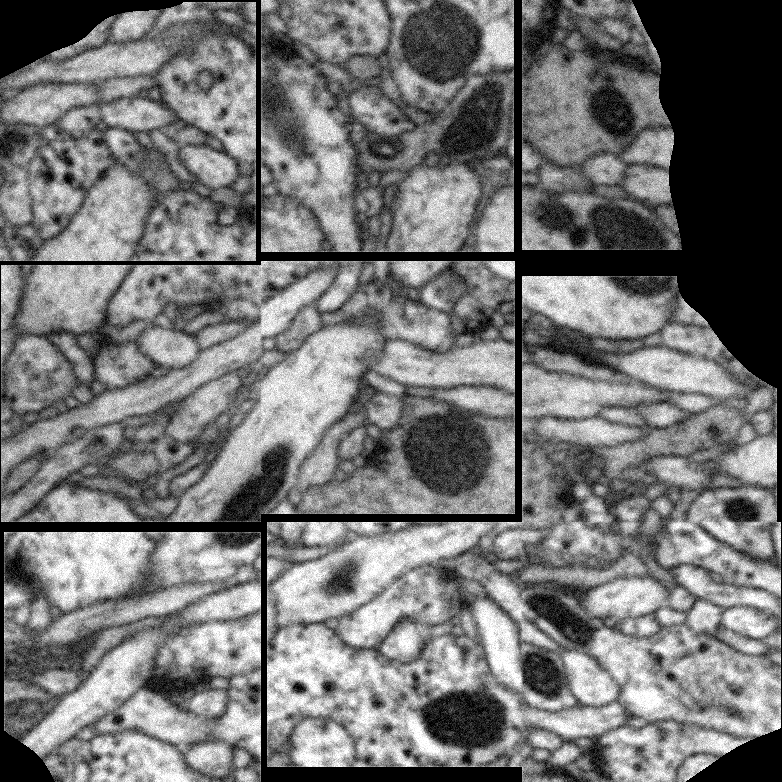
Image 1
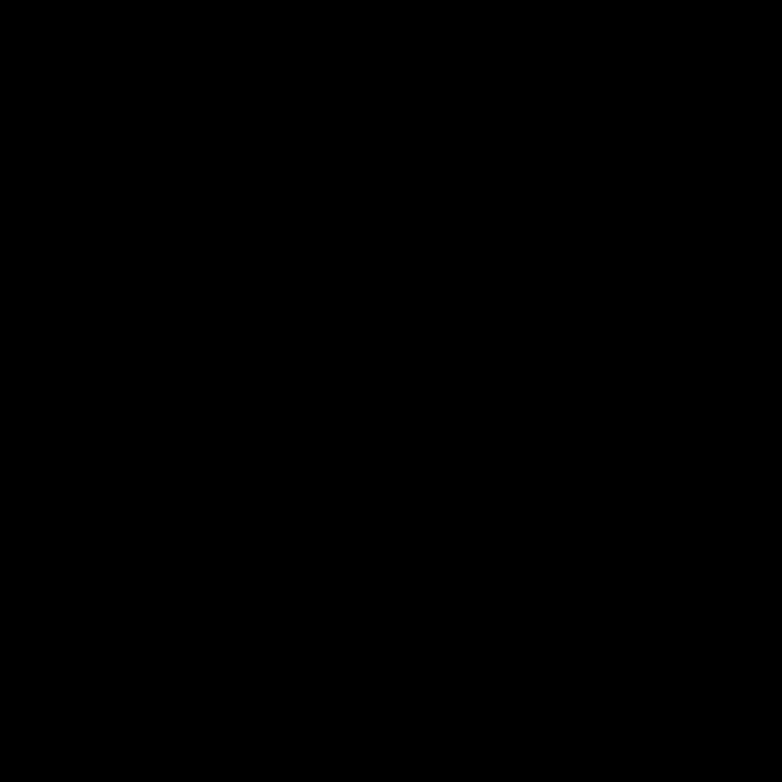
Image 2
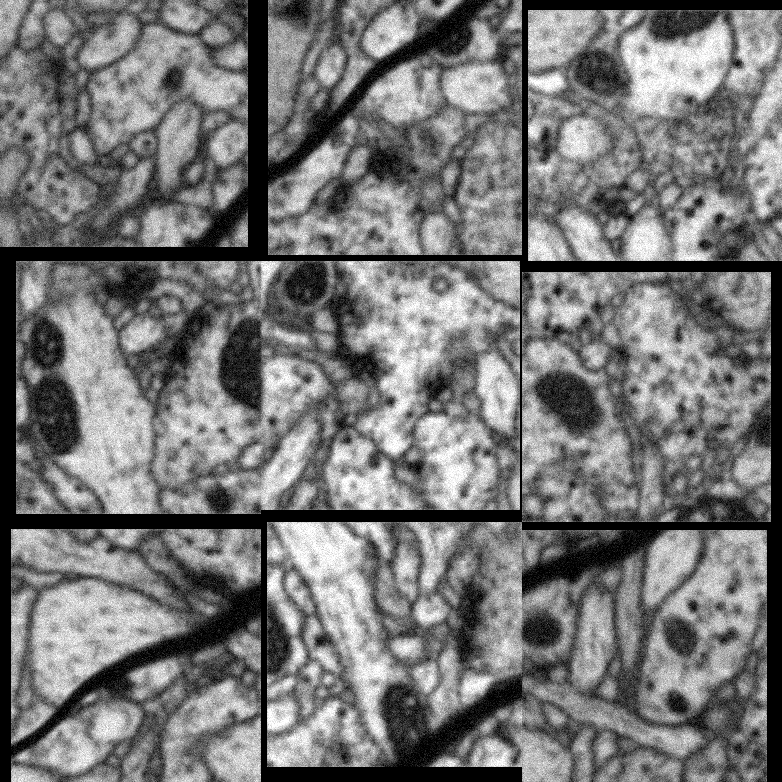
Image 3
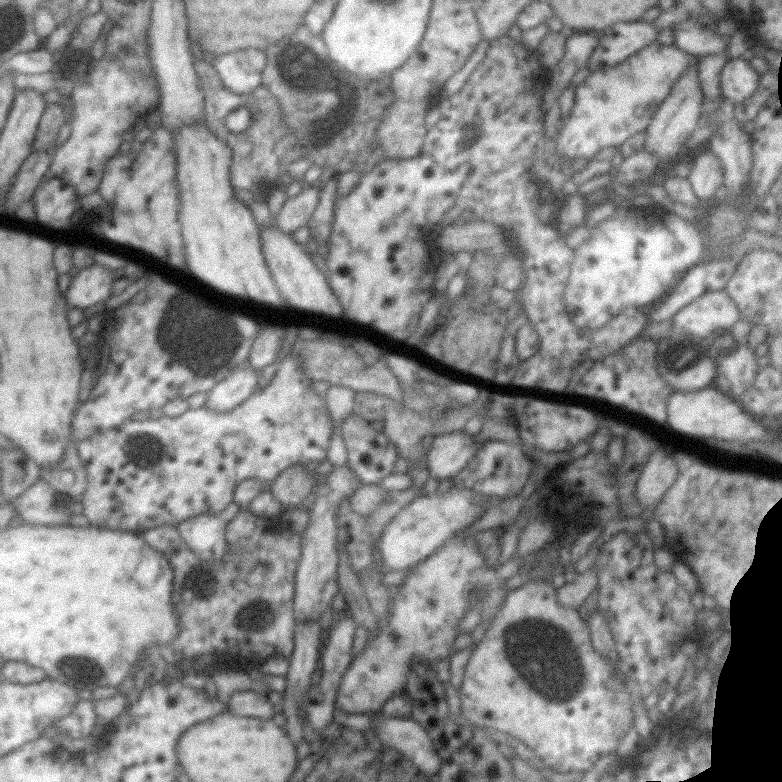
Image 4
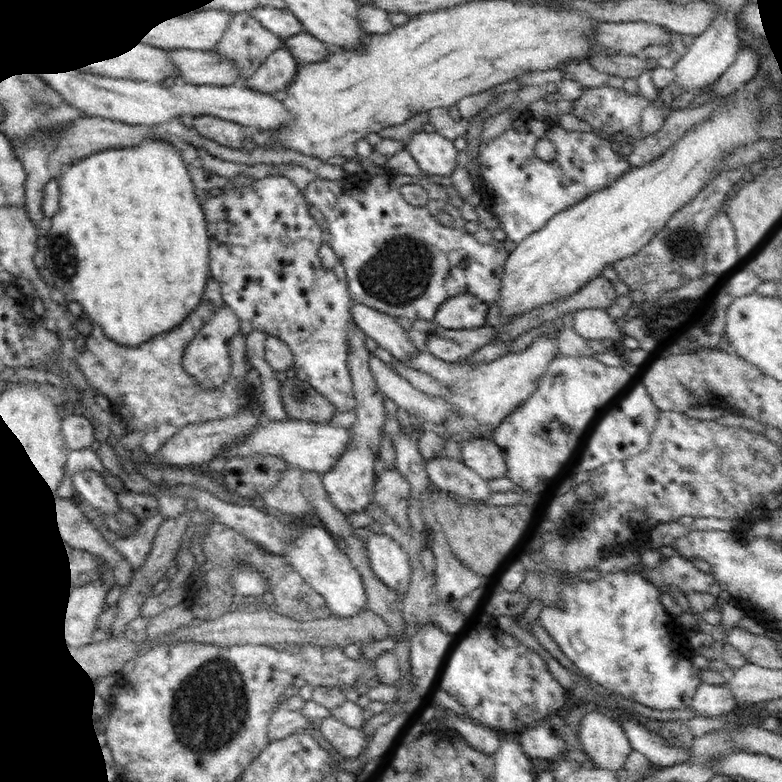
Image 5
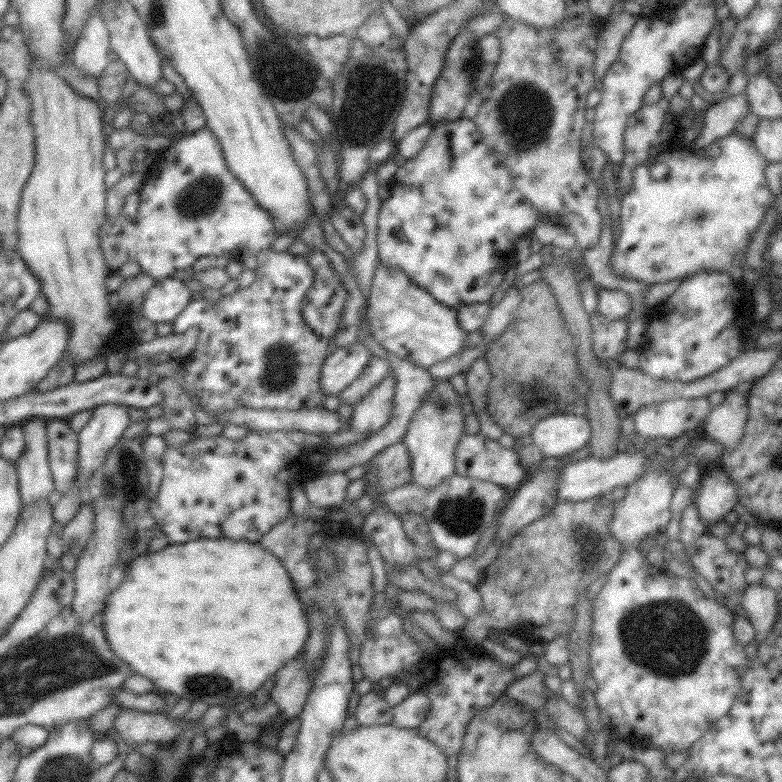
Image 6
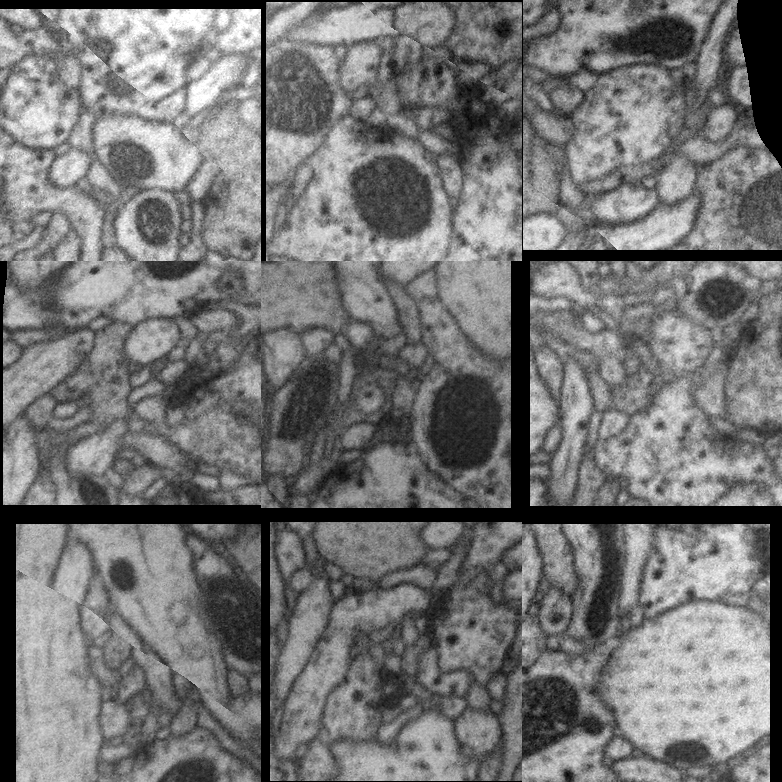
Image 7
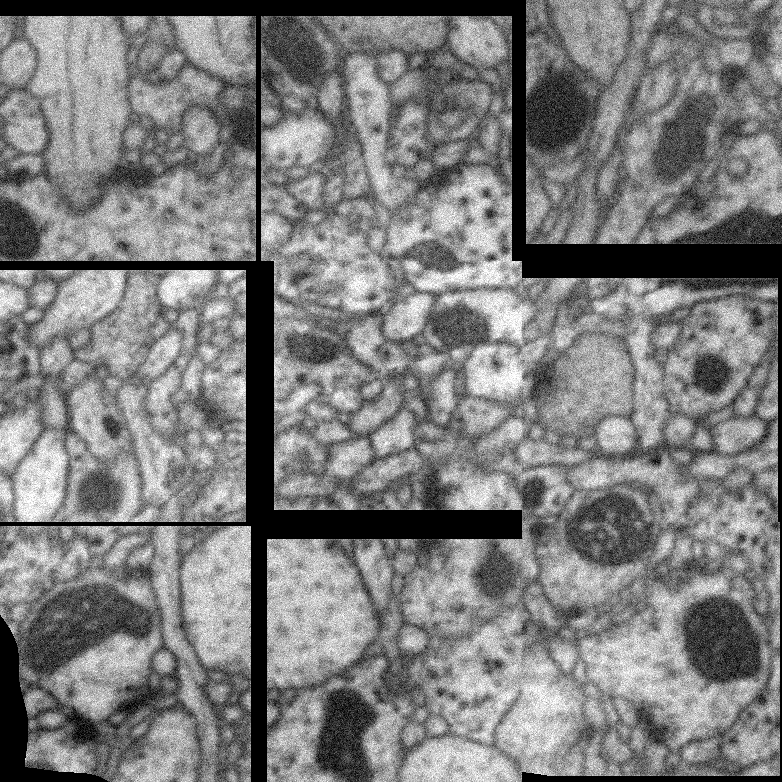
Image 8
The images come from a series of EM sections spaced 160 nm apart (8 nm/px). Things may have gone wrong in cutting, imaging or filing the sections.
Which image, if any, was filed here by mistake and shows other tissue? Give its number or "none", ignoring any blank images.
none

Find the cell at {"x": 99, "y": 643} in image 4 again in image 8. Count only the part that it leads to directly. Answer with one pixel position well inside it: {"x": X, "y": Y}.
{"x": 280, "y": 609}

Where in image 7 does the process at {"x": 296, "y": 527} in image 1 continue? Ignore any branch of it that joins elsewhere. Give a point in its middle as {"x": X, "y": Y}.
{"x": 536, "y": 235}

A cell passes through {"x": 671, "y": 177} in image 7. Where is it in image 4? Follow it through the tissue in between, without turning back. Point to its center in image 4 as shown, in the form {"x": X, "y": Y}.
{"x": 659, "y": 475}

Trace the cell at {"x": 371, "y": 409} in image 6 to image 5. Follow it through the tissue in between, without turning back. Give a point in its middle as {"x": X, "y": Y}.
{"x": 428, "y": 408}

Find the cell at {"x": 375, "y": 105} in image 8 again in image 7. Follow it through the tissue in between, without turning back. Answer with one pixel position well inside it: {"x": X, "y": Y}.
{"x": 282, "y": 351}

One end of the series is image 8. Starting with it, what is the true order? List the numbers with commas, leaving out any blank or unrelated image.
8, 7, 6, 5, 4, 3, 1

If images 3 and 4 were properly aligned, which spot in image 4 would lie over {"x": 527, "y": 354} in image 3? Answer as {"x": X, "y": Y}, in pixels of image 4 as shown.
{"x": 496, "y": 605}

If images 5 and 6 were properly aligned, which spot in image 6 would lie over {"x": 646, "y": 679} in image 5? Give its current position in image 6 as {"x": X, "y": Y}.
{"x": 732, "y": 185}

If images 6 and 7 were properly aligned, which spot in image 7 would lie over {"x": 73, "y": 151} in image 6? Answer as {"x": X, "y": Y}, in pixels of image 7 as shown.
{"x": 67, "y": 732}

